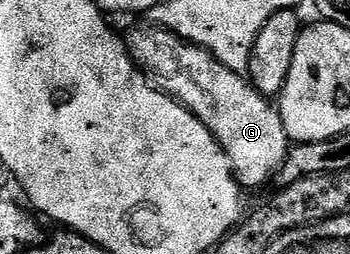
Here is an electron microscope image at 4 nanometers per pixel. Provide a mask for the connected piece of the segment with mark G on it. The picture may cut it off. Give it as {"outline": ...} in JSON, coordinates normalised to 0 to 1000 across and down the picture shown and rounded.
{"outline":[[[414,94],[357,154],[386,260],[437,335],[503,390],[606,520],[651,614],[683,732],[749,732],[811,646],[834,571],[806,484],[797,421],[714,335],[694,295],[657,276],[583,189],[549,177],[460,102]]]}

